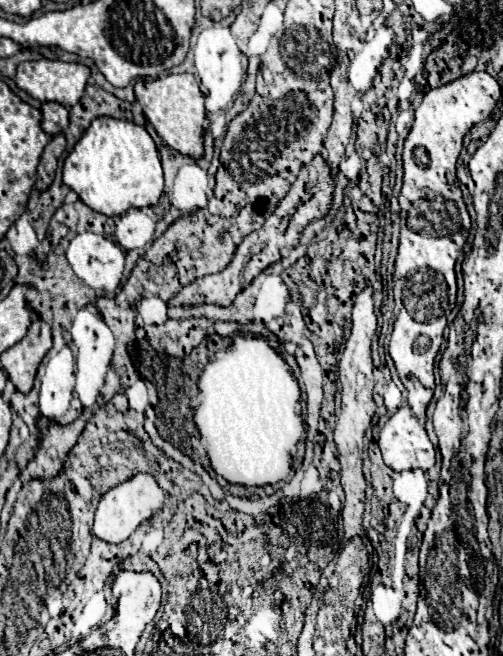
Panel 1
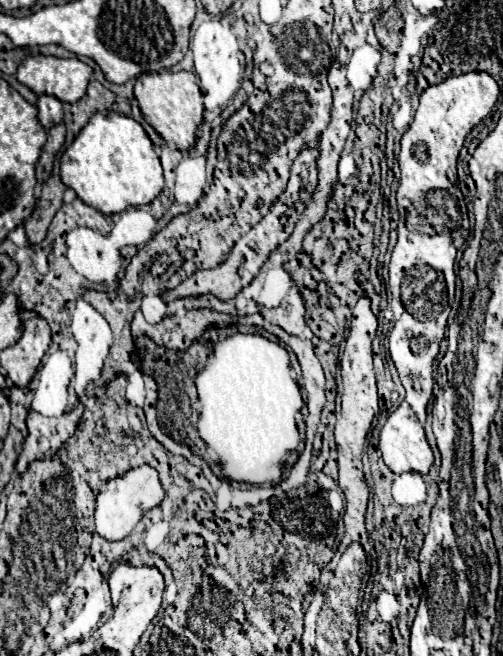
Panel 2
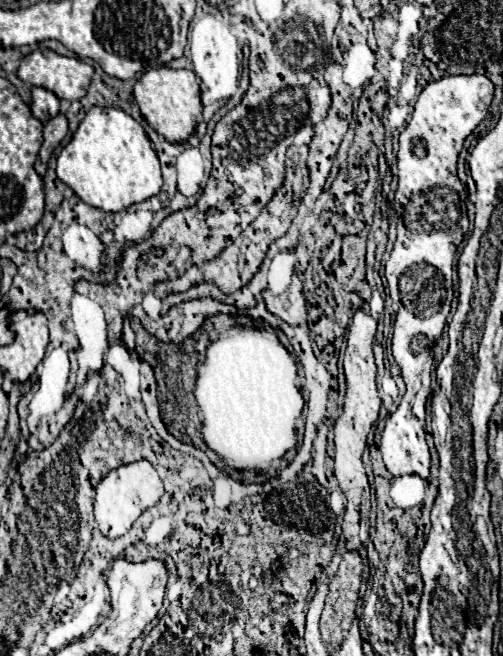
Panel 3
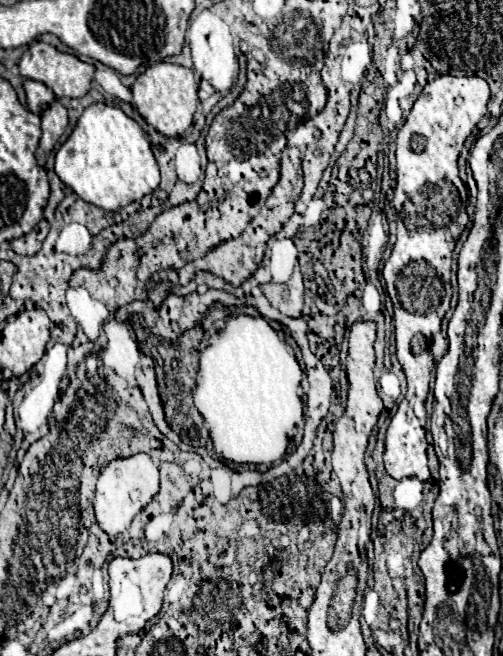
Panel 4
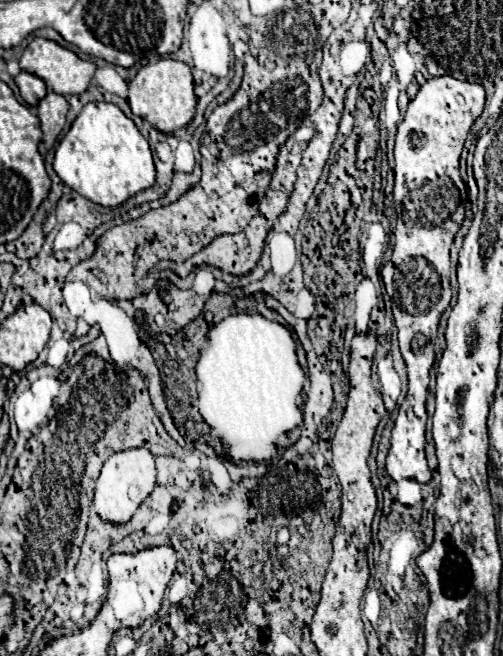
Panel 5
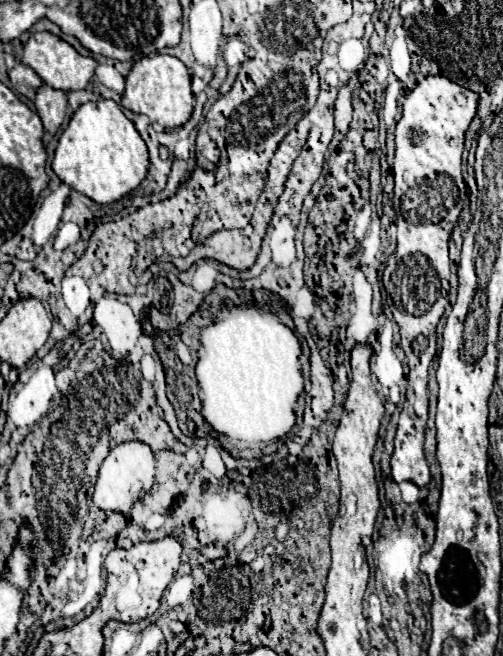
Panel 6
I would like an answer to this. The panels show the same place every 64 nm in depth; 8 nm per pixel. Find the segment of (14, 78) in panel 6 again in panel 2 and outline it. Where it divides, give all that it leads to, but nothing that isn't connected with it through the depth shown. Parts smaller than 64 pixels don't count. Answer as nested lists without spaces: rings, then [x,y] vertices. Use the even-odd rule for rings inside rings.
[[[38,96],[38,120],[44,128],[50,128],[58,122],[62,122],[62,102],[54,96]]]

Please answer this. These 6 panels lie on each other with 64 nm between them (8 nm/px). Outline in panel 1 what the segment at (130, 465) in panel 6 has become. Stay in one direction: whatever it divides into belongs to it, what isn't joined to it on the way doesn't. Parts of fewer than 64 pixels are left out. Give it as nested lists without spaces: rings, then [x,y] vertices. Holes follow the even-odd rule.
[[[138,472],[130,480],[118,484],[114,488],[110,488],[100,498],[92,532],[94,532],[94,536],[98,536],[104,542],[120,544],[120,542],[124,542],[140,526],[140,522],[148,520],[156,510],[160,510],[162,504],[164,504],[164,492],[158,486],[156,478],[150,472]]]

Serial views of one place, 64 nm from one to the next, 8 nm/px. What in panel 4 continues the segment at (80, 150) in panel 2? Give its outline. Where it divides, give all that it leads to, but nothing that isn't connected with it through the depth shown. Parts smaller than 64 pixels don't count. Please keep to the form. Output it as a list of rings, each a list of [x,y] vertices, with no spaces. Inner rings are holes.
[[[90,104],[82,112],[76,128],[56,152],[54,170],[82,200],[104,210],[118,210],[154,192],[160,184],[158,164],[144,130],[118,106],[108,104]]]

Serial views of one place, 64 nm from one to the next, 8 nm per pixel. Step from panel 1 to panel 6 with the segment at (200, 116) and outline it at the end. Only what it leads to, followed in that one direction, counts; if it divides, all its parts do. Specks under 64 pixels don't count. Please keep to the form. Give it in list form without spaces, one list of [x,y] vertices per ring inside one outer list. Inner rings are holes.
[[[170,54],[144,56],[132,64],[126,76],[126,90],[122,94],[122,106],[134,114],[146,114],[150,122],[158,122],[162,128],[178,128],[188,122],[194,108],[194,94],[190,88],[188,68]]]

